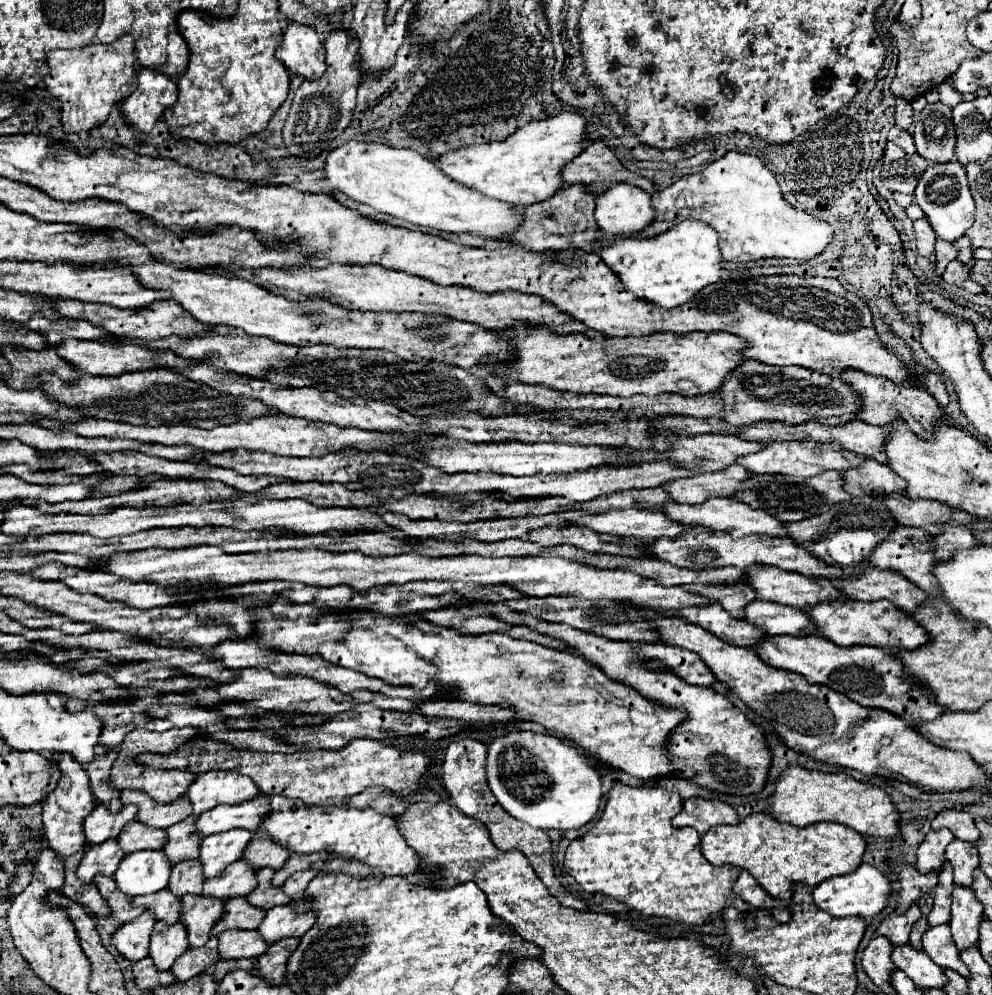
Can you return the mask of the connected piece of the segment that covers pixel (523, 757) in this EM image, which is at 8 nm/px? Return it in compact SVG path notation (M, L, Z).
M509 731L489 745L487 783L511 817L545 831L583 827L595 817L601 801L601 779L587 757L553 735L533 731Z

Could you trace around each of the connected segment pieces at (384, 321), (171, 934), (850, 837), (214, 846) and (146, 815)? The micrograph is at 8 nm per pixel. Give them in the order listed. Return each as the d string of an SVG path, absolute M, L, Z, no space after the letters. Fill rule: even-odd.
M143 263L131 267L139 283L147 289L167 291L173 299L195 319L209 327L229 325L239 327L247 335L271 337L279 343L289 345L317 345L329 343L335 347L361 347L361 349L385 349L393 351L407 361L441 361L447 365L457 365L469 369L483 363L485 357L511 359L511 345L493 335L491 331L463 323L445 315L425 315L425 313L361 313L347 311L327 299L307 299L289 301L285 297L273 295L271 291L259 287L253 281L225 277L217 271L207 273L199 269L177 269L163 263Z
M155 923L151 943L149 943L149 957L155 963L155 969L167 971L171 969L173 961L183 955L189 949L187 933L181 923L175 925L165 925L165 923Z
M751 813L737 825L719 825L701 837L701 851L713 865L735 865L747 869L757 883L775 899L789 901L791 883L805 883L817 887L829 877L853 873L865 851L863 837L839 823L813 823L795 827L779 823L771 815Z
M231 829L225 833L203 837L199 861L203 865L205 879L217 877L229 863L239 861L249 841L251 831L247 829Z
M127 789L127 791L121 791L121 803L123 803L123 807L127 807L127 805L139 807L137 821L143 825L149 825L149 827L157 827L157 829L167 829L179 821L185 821L191 815L191 803L185 795L175 799L173 803L161 805L161 803L151 801L141 791Z

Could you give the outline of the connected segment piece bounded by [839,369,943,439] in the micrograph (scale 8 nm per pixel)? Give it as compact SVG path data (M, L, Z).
M843 369L839 373L839 379L843 379L857 395L861 401L861 407L857 411L857 419L871 423L871 425L885 425L891 423L891 419L895 415L899 415L901 419L907 421L907 425L911 427L913 433L917 433L923 439L931 439L931 429L933 425L943 417L941 407L937 405L937 401L933 399L933 395L921 387L913 387L913 385L899 385L893 383L891 379L885 377L875 377L875 375L867 375L855 369Z

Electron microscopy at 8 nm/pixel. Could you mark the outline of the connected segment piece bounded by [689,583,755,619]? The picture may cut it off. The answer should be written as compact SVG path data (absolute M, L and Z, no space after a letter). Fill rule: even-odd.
M733 583L733 585L691 585L689 591L695 591L709 601L717 601L727 609L731 615L743 619L743 609L747 603L755 599L755 591L747 583Z

